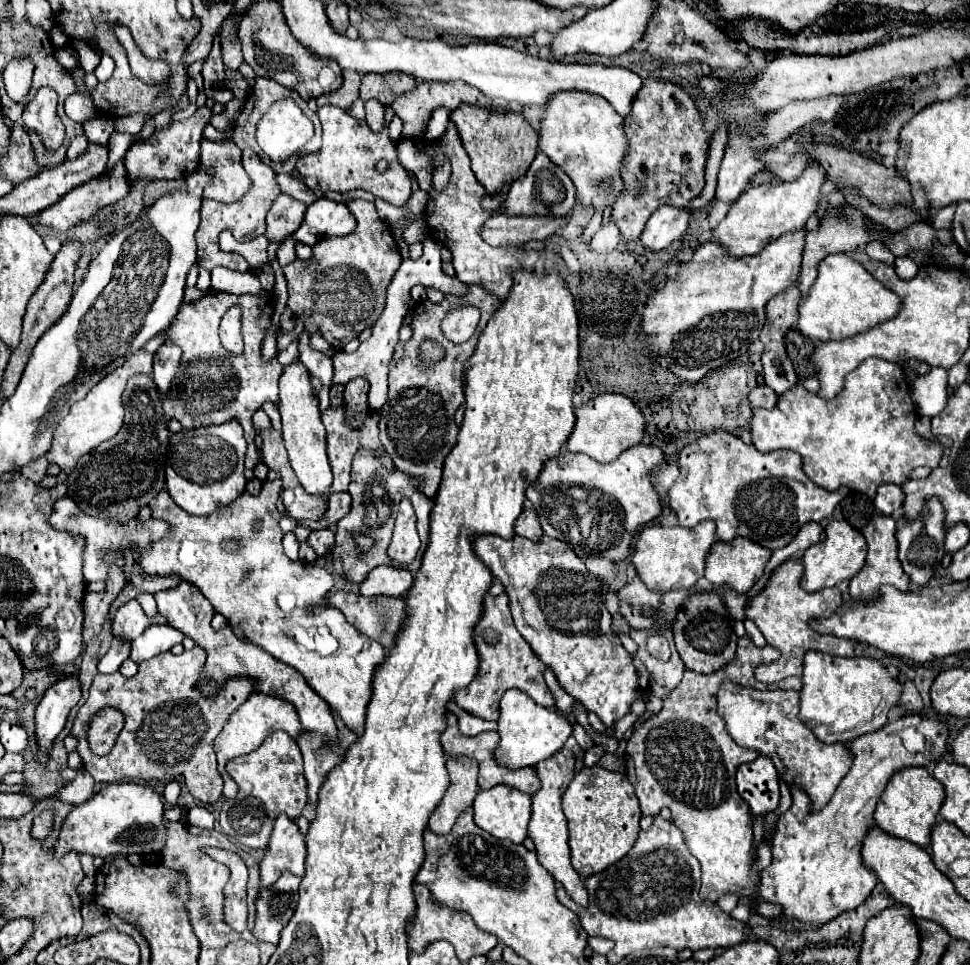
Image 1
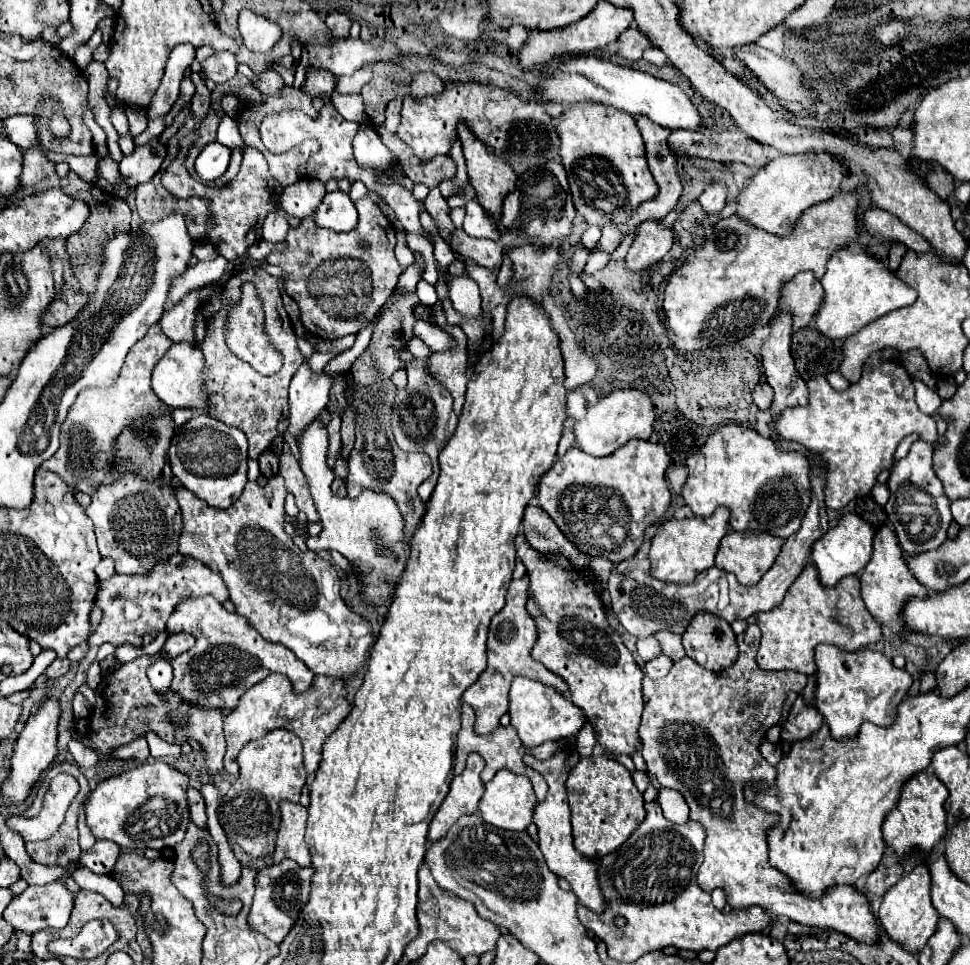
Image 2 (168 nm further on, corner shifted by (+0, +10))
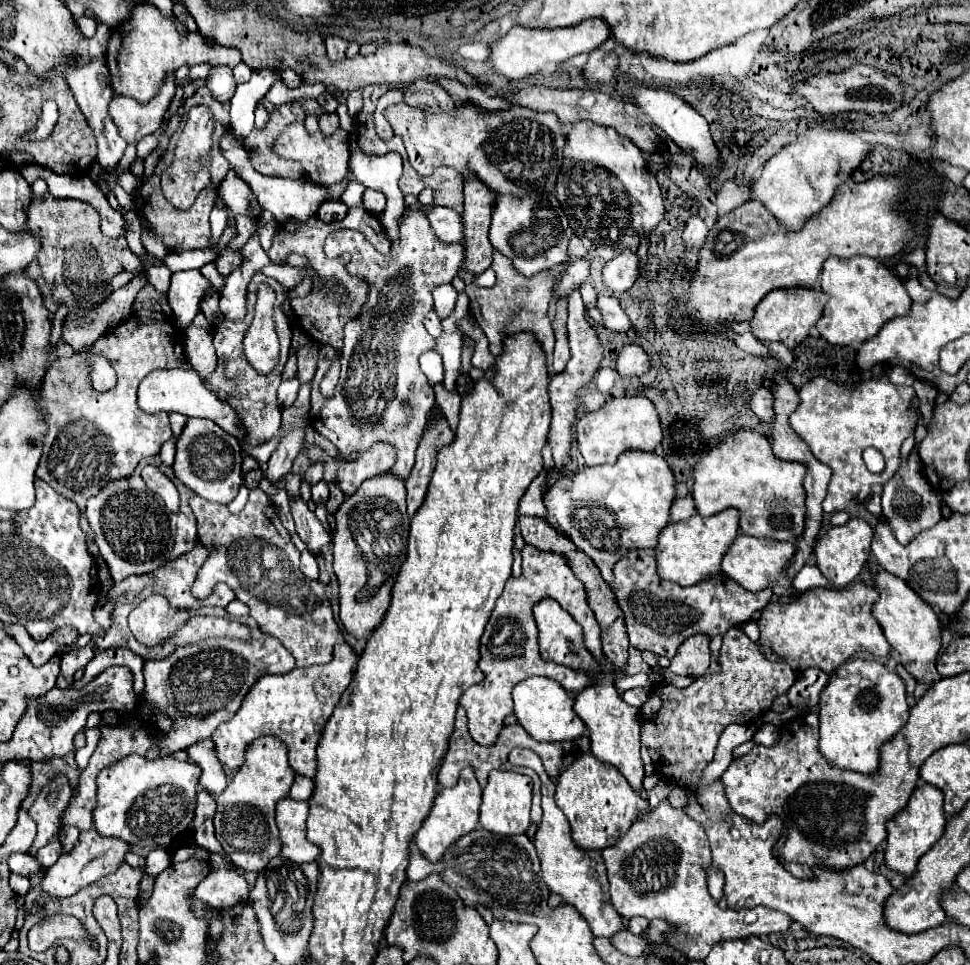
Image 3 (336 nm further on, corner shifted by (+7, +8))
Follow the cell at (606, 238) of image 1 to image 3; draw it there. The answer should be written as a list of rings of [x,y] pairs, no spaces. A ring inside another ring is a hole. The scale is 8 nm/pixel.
[[[575,288],[569,294],[569,318],[567,318],[567,334],[569,334],[569,346],[571,346],[571,360],[565,366],[563,372],[555,374],[549,384],[549,396],[551,396],[551,408],[553,408],[553,420],[549,430],[549,446],[553,448],[553,462],[557,468],[569,462],[569,446],[571,446],[571,424],[575,420],[577,410],[577,396],[585,384],[589,384],[593,372],[599,368],[603,358],[603,348],[599,344],[599,338],[591,324],[587,322],[585,304],[581,300],[579,288]]]

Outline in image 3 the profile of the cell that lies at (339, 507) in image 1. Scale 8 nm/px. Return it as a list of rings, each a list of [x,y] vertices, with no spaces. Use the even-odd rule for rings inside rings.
[[[321,480],[321,482],[317,482],[317,484],[313,484],[311,486],[311,492],[313,492],[313,502],[315,504],[325,504],[327,502],[327,498],[329,498],[329,488],[327,488],[327,484]]]

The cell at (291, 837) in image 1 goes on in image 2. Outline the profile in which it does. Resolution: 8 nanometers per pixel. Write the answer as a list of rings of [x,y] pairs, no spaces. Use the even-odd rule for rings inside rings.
[[[282,802],[280,814],[282,814],[282,822],[280,822],[276,852],[272,854],[272,860],[282,862],[284,858],[290,858],[290,860],[296,860],[300,866],[310,866],[312,856],[304,842],[308,810],[302,804]]]

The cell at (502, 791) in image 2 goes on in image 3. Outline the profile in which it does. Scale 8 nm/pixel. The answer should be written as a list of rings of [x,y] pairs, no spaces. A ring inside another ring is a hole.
[[[493,770],[489,774],[489,784],[483,788],[483,802],[481,802],[481,816],[479,816],[481,826],[503,836],[525,834],[531,824],[529,820],[531,788],[533,788],[533,782],[529,776],[523,776],[517,772]]]

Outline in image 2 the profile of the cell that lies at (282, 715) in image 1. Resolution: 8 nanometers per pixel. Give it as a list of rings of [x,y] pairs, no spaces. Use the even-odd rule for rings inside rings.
[[[268,674],[262,682],[252,686],[238,702],[238,706],[224,718],[224,736],[228,742],[224,754],[224,770],[232,776],[238,776],[238,762],[236,756],[250,740],[262,738],[266,732],[274,728],[284,728],[294,732],[304,744],[304,768],[308,774],[318,770],[318,762],[322,756],[322,746],[326,738],[338,728],[338,724],[348,716],[350,702],[346,700],[346,686],[338,678],[328,676],[314,676],[314,684],[302,692],[292,692],[292,682],[282,674]],[[336,696],[344,700],[334,700]]]

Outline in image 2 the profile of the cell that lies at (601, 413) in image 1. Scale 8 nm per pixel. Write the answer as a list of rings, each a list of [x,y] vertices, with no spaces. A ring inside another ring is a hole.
[[[614,390],[606,398],[598,400],[594,406],[588,406],[586,418],[574,424],[574,436],[586,454],[604,458],[622,448],[632,438],[648,440],[652,436],[654,422],[656,412],[648,394],[640,390]]]

